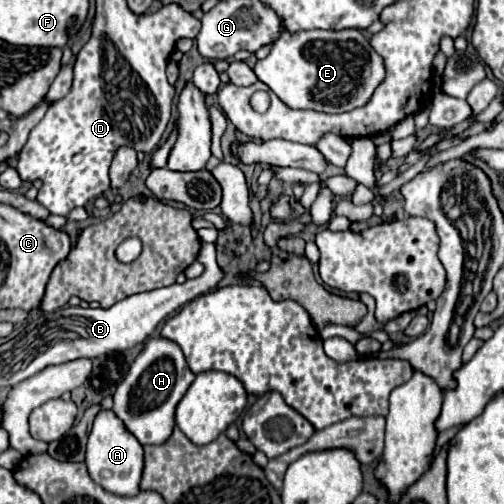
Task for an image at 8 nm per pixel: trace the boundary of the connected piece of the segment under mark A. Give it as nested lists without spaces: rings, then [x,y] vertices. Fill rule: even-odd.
[[[110,410],[98,412],[94,420],[86,448],[86,466],[90,478],[116,496],[136,496],[140,492],[140,478],[144,468],[142,446],[130,432],[126,432],[126,428],[122,428],[122,420],[118,420]]]

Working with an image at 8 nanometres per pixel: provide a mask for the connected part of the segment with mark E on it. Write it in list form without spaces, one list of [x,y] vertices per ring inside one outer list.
[[[302,30],[282,32],[274,42],[270,54],[256,62],[254,72],[284,104],[290,108],[310,108],[318,112],[348,112],[370,100],[374,88],[382,82],[384,64],[382,58],[370,48],[368,38],[360,30]]]

